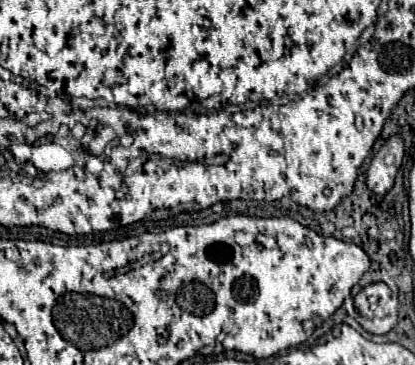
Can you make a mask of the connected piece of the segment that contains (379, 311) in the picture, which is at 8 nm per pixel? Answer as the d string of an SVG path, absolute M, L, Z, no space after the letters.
M371 283L355 295L359 325L373 335L385 335L397 325L399 301L385 283Z

